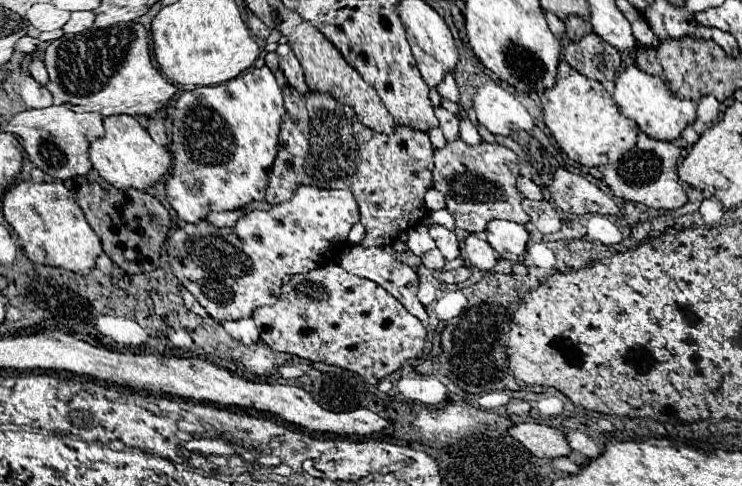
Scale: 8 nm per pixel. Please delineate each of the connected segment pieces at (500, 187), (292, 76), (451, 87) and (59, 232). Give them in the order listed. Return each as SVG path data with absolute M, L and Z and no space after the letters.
M458 137L456 141L434 151L434 163L434 189L446 197L446 209L456 219L456 227L468 233L478 233L484 231L492 219L508 219L516 223L530 221L520 205L524 195L516 189L516 153L508 147L484 141L478 145L466 145Z
M280 43L278 49L276 49L276 53L278 53L278 57L280 57L280 69L282 69L282 73L284 73L286 81L288 81L288 85L294 87L294 89L300 91L300 93L308 93L310 89L308 89L308 85L306 85L306 81L304 81L302 67L300 67L296 55L292 53L290 45L288 45L288 43Z
M446 73L444 79L440 81L440 85L438 85L436 89L438 89L438 93L440 93L444 99L450 99L450 101L458 103L458 89L456 89L454 75L452 75L452 73Z
M20 181L2 199L4 219L16 231L22 249L28 259L38 265L50 265L74 271L78 275L88 275L102 253L102 243L98 235L88 225L84 211L78 207L74 195L60 183L30 183Z

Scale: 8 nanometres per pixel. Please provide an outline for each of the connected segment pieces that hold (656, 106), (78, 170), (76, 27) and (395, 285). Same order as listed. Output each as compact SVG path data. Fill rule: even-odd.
M636 65L626 67L618 77L616 77L616 89L612 93L620 113L628 119L634 119L648 137L658 139L658 141L676 141L680 133L694 123L696 119L696 103L678 99L670 93L670 89L664 85L660 77L648 75L640 71Z
M50 105L46 109L28 109L12 117L6 125L8 133L14 133L22 139L22 147L28 159L54 179L70 179L86 175L92 169L88 159L88 147L94 139L104 135L102 115L100 113L74 113L64 105Z
M76 11L62 29L64 33L82 33L94 25L94 19L96 15L92 11Z
M352 247L350 253L344 253L342 259L340 259L340 265L352 273L352 275L358 275L358 277L364 277L364 279L370 279L378 285L382 285L392 297L396 297L404 309L408 313L412 313L414 317L418 317L424 325L428 325L428 313L424 309L424 305L420 303L420 299L416 297L416 291L418 291L418 275L412 267L408 267L406 263L398 261L394 255L386 253L382 247L368 247L368 249L358 249L358 247Z

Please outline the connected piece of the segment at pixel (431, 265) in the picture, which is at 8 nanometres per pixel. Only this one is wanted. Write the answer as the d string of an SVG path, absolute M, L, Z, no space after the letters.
M432 249L432 251L428 251L428 253L422 255L422 263L424 263L428 269L442 269L444 263L446 263L446 259L442 257L442 253L440 253L438 249Z

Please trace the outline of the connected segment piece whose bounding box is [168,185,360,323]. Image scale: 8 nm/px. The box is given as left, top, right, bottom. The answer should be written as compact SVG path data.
M300 185L292 199L274 205L270 211L252 211L238 219L232 229L216 229L206 221L186 223L168 237L168 257L176 279L196 297L196 301L216 321L234 321L250 317L254 309L274 305L278 301L284 279L296 273L308 273L318 269L348 245L350 227L358 221L358 203L346 189L318 189Z

